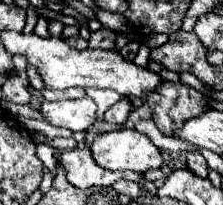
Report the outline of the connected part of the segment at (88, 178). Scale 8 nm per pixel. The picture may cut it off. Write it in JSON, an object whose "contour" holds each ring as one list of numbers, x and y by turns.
{"contour":[[76,147,70,151,62,151,58,157,58,165,66,171,66,179,78,189,112,187,122,177,130,181,142,181,142,175,134,171,106,171,98,167,88,147]]}

